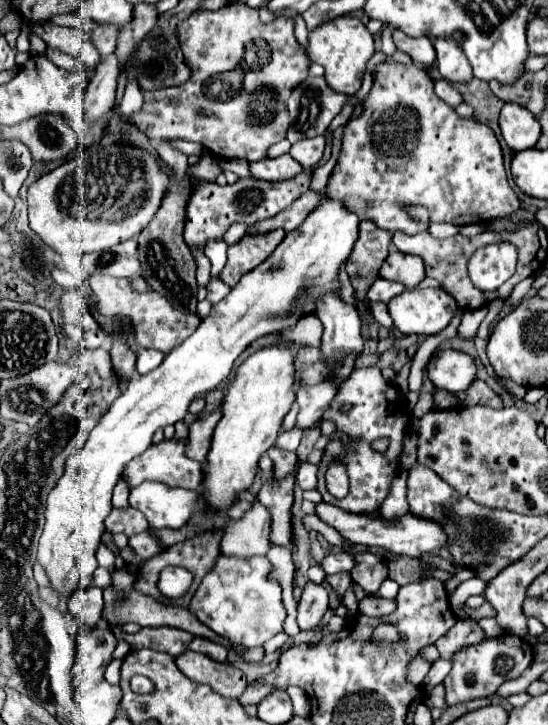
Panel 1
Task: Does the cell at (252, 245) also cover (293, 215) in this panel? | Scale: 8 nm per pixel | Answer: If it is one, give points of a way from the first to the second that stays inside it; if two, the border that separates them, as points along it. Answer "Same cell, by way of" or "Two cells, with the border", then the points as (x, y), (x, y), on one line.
Two cells, with the border (249, 233), (253, 235), (264, 235), (268, 232), (276, 231), (277, 229), (284, 229), (287, 233)

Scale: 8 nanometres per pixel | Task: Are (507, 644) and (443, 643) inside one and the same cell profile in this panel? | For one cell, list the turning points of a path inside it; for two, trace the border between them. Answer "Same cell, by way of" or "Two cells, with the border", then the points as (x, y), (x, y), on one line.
Two cells, with the border (464, 648), (471, 645), (479, 644), (481, 641), (484, 641), (487, 637)

